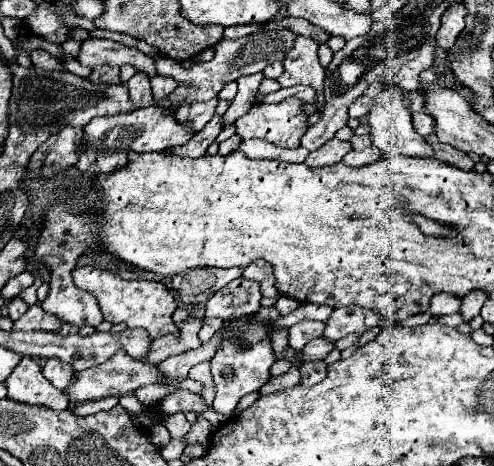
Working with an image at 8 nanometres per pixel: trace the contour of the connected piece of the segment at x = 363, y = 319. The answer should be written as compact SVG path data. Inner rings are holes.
M360 306L336 308L326 320L326 332L322 334L322 338L336 342L348 334L364 334L366 330L378 326L378 322L380 320L374 310L366 310Z

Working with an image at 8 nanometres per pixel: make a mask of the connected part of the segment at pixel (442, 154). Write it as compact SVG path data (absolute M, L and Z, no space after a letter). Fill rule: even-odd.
M428 136L426 140L428 140L428 144L434 148L434 158L438 158L438 160L442 160L442 162L448 162L448 164L464 170L464 172L470 172L470 170L472 170L474 162L472 162L472 160L468 158L468 154L464 154L462 150L438 142L436 136Z

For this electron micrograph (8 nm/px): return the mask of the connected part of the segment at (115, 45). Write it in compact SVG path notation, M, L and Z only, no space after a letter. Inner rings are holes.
M90 38L90 40L82 42L78 62L84 66L100 66L100 64L124 66L124 64L130 64L136 70L146 72L148 76L156 74L154 60L150 56L142 54L138 48L130 48L130 46L124 46L124 44L108 40L108 38Z

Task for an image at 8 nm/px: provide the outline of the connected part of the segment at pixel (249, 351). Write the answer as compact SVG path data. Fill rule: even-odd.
M264 338L262 342L252 344L252 346L238 346L234 342L236 340L226 340L218 348L216 356L210 360L210 372L214 378L214 386L216 386L216 398L214 398L212 408L218 414L224 414L226 418L230 418L234 414L234 408L242 396L260 390L270 380L268 370L276 362L276 356L274 356L274 350L272 350L272 344L268 338Z

